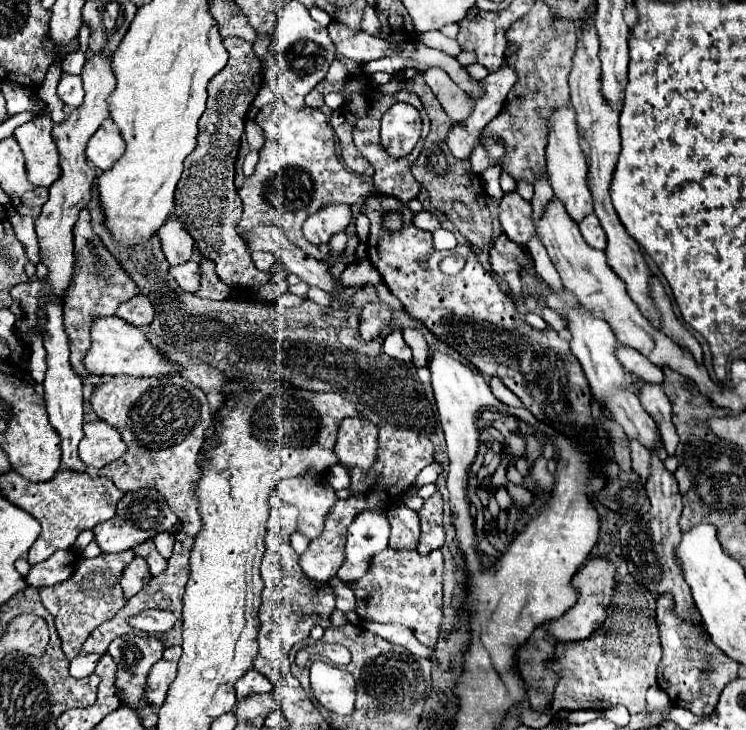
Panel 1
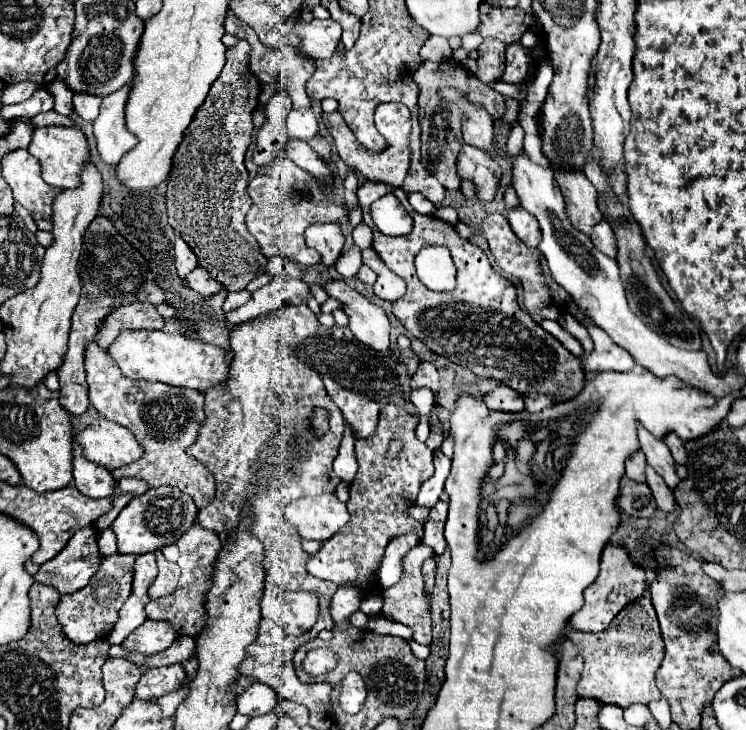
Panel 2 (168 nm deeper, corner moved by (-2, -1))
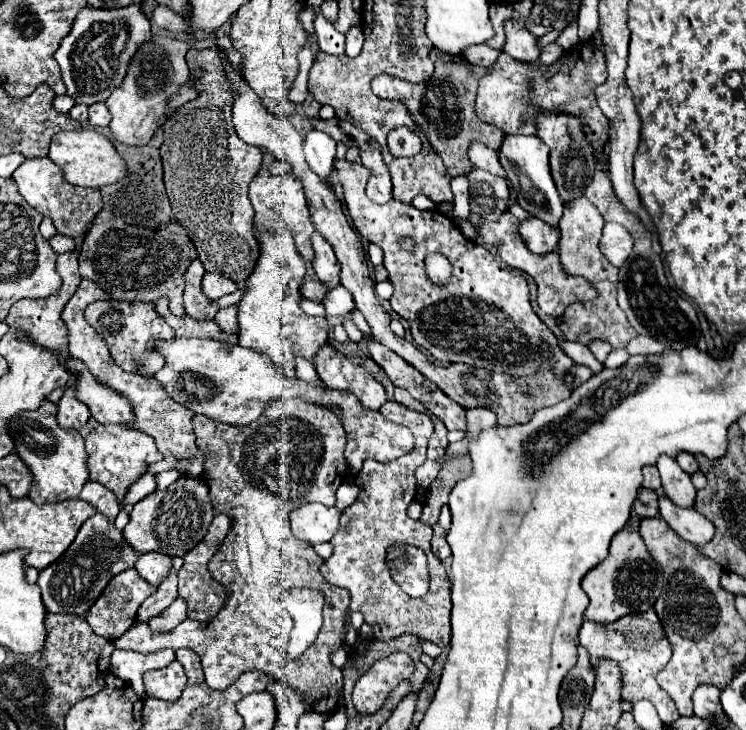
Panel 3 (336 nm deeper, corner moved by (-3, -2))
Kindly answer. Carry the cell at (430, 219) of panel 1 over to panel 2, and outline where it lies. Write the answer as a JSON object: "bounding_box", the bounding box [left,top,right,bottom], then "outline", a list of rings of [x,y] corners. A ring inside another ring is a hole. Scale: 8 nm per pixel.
{"bounding_box":[435,207,459,225],"outline":[[[437,207],[435,217],[441,219],[441,221],[445,221],[445,223],[451,223],[451,225],[455,225],[459,221],[457,219],[457,211],[453,207]]]}

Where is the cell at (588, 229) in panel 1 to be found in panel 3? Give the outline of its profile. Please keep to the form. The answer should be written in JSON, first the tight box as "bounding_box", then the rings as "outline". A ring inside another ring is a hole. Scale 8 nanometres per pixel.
{"bounding_box":[600,222,634,268],"outline":[[[608,222],[604,226],[604,234],[600,238],[600,250],[616,268],[620,268],[624,260],[630,256],[632,244],[634,244],[632,236],[624,226],[614,222]]]}

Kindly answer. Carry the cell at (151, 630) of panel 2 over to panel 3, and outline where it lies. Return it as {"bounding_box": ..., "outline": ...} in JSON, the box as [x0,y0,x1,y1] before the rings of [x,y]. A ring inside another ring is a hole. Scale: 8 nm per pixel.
{"bounding_box":[148,598,186,634],"outline":[[[178,598],[164,612],[160,612],[154,618],[150,618],[148,620],[148,628],[152,632],[158,632],[158,634],[168,634],[168,632],[172,632],[184,620],[186,620],[186,604],[184,604],[182,598]]]}

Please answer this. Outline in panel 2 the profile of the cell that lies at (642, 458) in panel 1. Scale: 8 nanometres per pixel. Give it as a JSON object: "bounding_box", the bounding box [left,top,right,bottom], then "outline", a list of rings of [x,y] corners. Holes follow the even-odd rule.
{"bounding_box":[647,467,677,513],"outline":[[[647,467],[647,485],[653,491],[653,497],[657,501],[657,509],[663,513],[673,513],[677,509],[673,491],[665,485],[665,481],[655,473],[653,467]]]}

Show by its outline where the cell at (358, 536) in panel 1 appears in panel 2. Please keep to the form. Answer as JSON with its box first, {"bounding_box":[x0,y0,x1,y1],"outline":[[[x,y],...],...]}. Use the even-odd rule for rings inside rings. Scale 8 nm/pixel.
{"bounding_box":[331,587,361,629],"outline":[[[339,587],[335,597],[331,599],[331,617],[335,619],[335,627],[337,629],[347,629],[349,617],[359,611],[359,603],[361,603],[361,591],[355,587]]]}

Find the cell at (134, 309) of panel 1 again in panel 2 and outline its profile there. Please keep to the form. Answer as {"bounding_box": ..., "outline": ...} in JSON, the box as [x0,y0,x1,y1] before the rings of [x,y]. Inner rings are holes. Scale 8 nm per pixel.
{"bounding_box":[97,303,165,349],"outline":[[[131,303],[131,305],[123,305],[115,311],[111,311],[111,315],[107,315],[107,319],[103,319],[103,327],[99,329],[97,335],[97,343],[107,349],[119,335],[119,331],[125,329],[163,329],[165,321],[159,315],[159,311],[155,309],[155,305],[151,303]]]}

